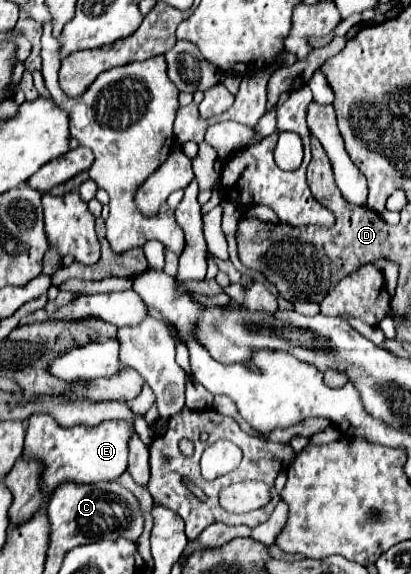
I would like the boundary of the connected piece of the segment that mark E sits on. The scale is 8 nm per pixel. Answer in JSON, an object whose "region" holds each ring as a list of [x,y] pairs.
{"region":[[[31,415],[25,437],[25,455],[35,457],[45,463],[43,473],[43,491],[47,493],[45,503],[49,501],[51,491],[61,485],[61,481],[77,483],[97,483],[97,481],[115,481],[127,469],[129,439],[133,429],[127,421],[103,421],[95,427],[75,425],[61,427],[51,415]]]}

